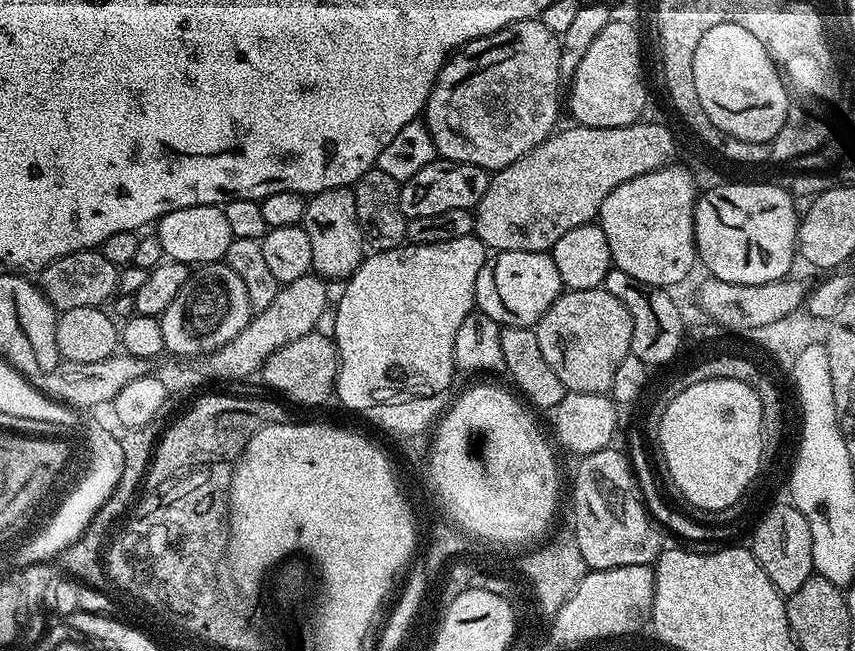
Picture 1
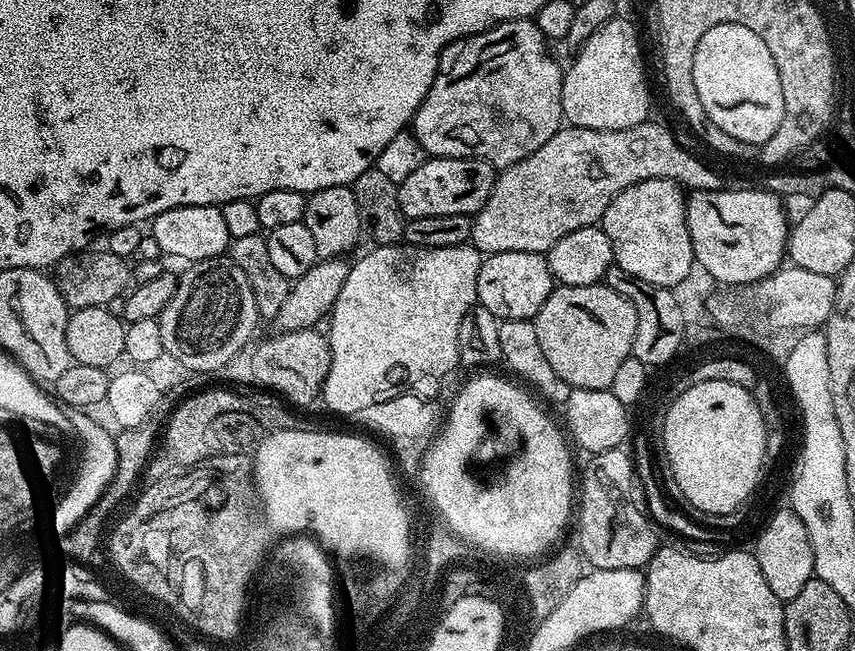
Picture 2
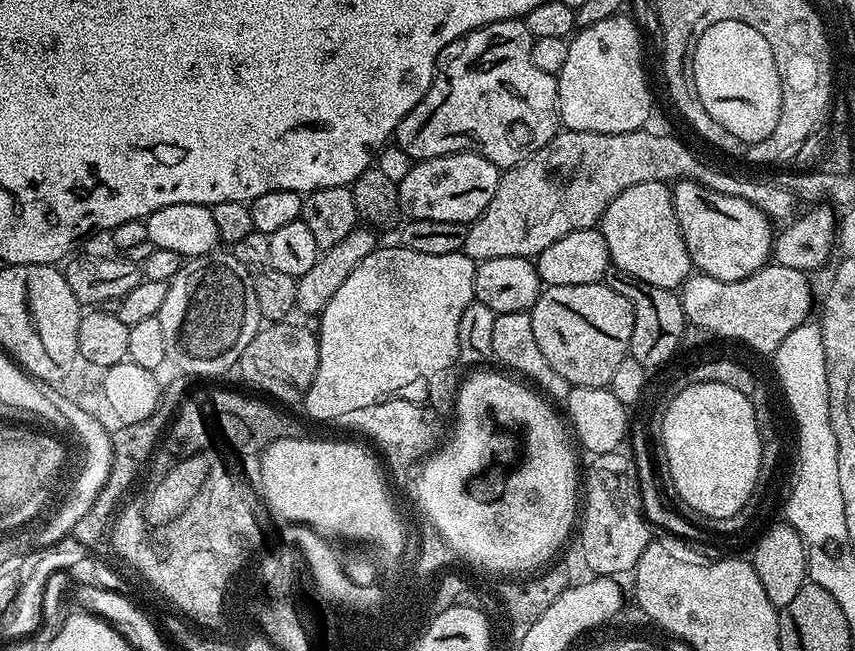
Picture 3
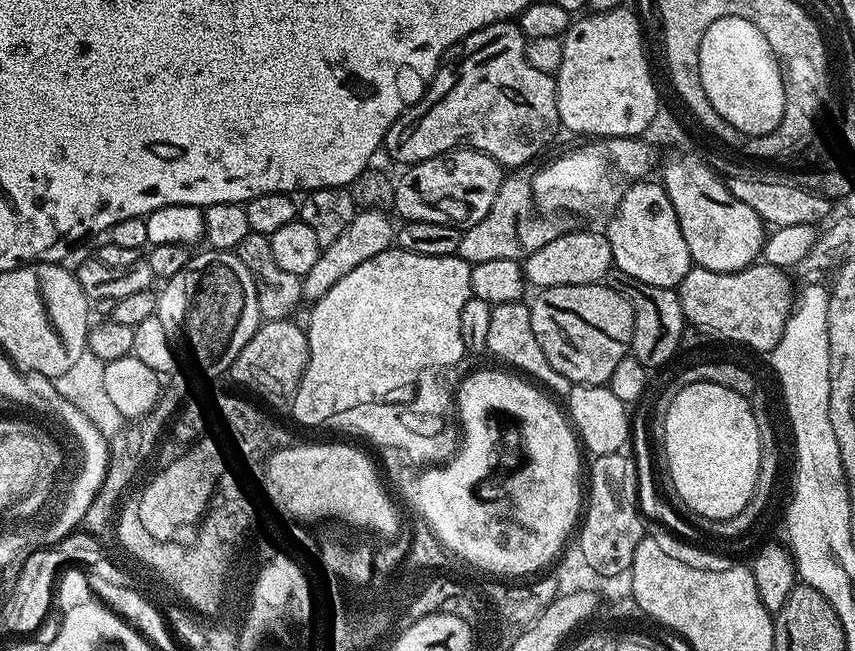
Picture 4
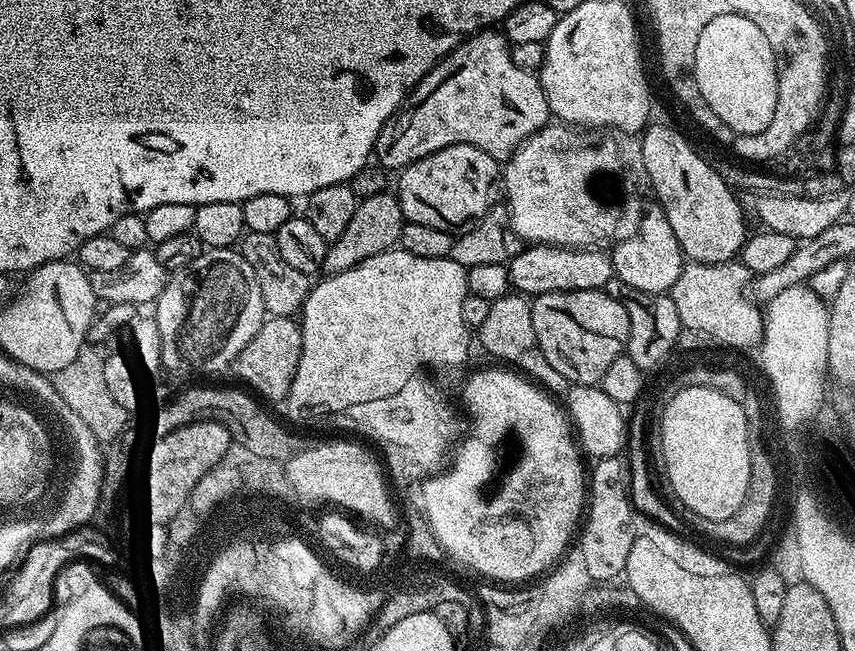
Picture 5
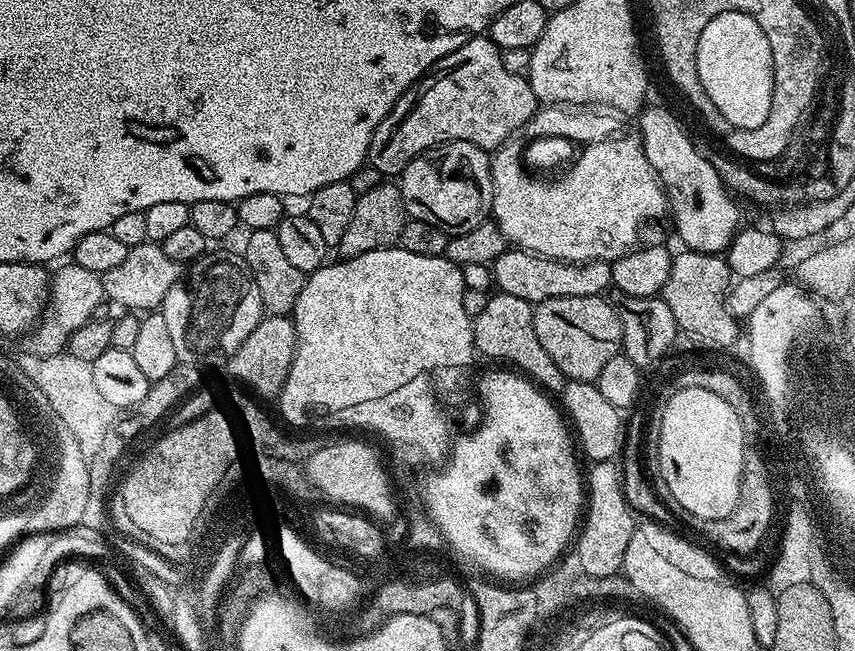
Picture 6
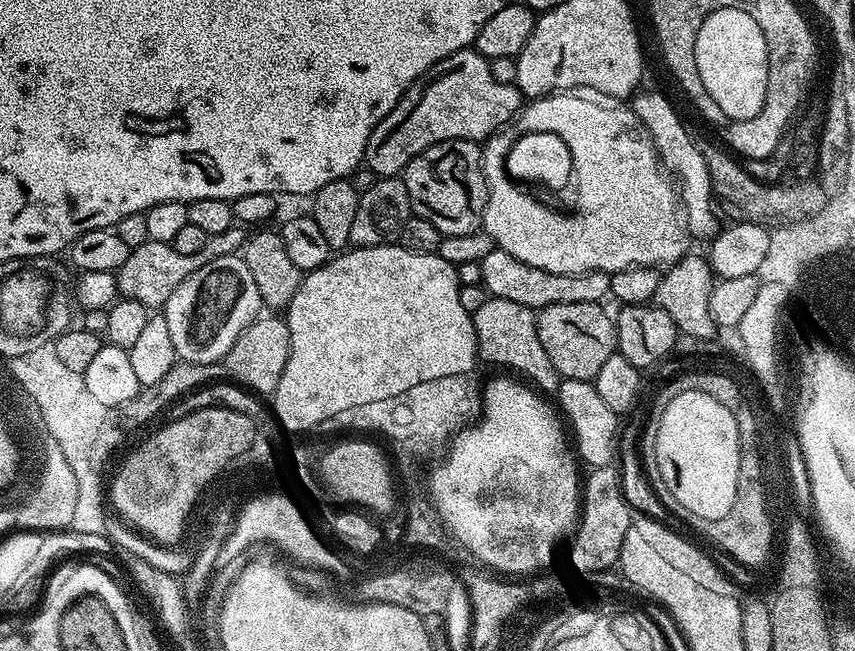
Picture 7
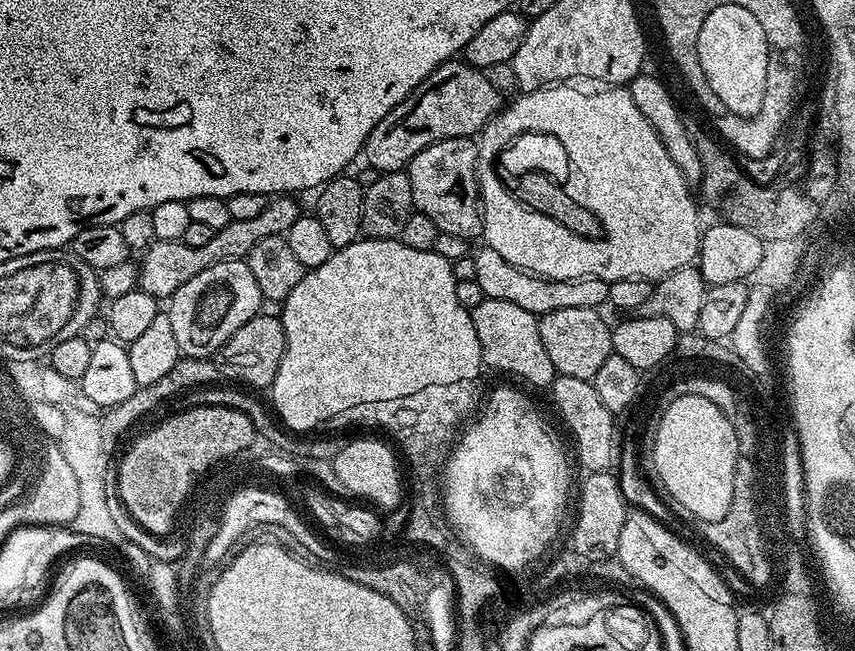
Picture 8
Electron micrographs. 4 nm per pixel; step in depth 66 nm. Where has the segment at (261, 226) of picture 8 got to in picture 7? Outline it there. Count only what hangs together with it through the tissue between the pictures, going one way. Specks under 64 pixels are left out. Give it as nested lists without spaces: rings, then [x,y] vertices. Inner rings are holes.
[[[233,226],[222,234],[210,236],[206,246],[202,246],[202,250],[198,250],[198,254],[178,254],[178,250],[174,250],[172,243],[154,242],[148,239],[146,242],[142,242],[142,246],[131,249],[126,262],[122,262],[122,266],[114,273],[117,293],[123,299],[142,302],[149,310],[163,309],[170,294],[174,294],[174,290],[178,290],[178,286],[182,286],[182,282],[186,282],[186,278],[190,278],[190,274],[194,274],[194,270],[206,266],[206,262],[210,262],[214,258],[237,255],[243,249],[245,239],[245,229]]]

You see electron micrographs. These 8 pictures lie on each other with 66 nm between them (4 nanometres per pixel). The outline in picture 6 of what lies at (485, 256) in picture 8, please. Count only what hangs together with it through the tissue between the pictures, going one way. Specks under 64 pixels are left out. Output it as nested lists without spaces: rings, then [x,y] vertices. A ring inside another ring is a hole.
[[[512,246],[497,260],[493,260],[490,267],[492,279],[499,291],[514,294],[514,298],[522,298],[533,306],[540,304],[546,298],[586,298],[607,293],[612,288],[612,265],[606,261],[572,263],[551,260]]]

